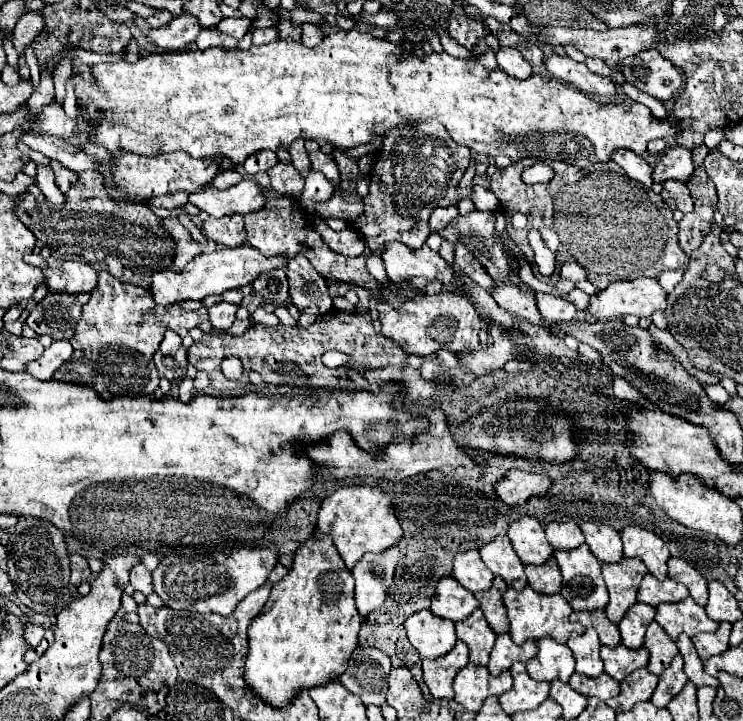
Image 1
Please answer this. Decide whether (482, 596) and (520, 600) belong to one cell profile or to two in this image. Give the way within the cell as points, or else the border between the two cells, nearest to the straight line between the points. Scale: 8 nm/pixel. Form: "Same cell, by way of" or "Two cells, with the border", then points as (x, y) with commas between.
Two cells, with the border (508, 587), (508, 590), (504, 593), (503, 602), (507, 609), (510, 624), (509, 633)

